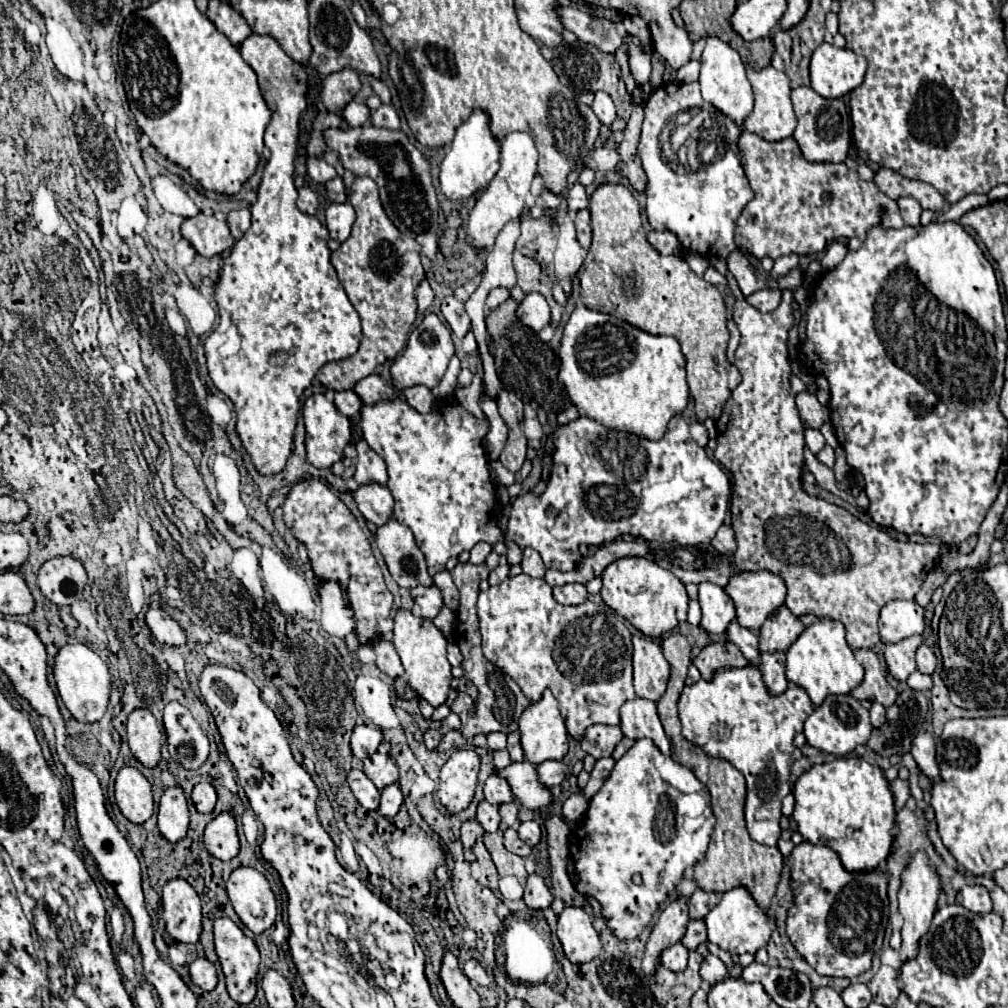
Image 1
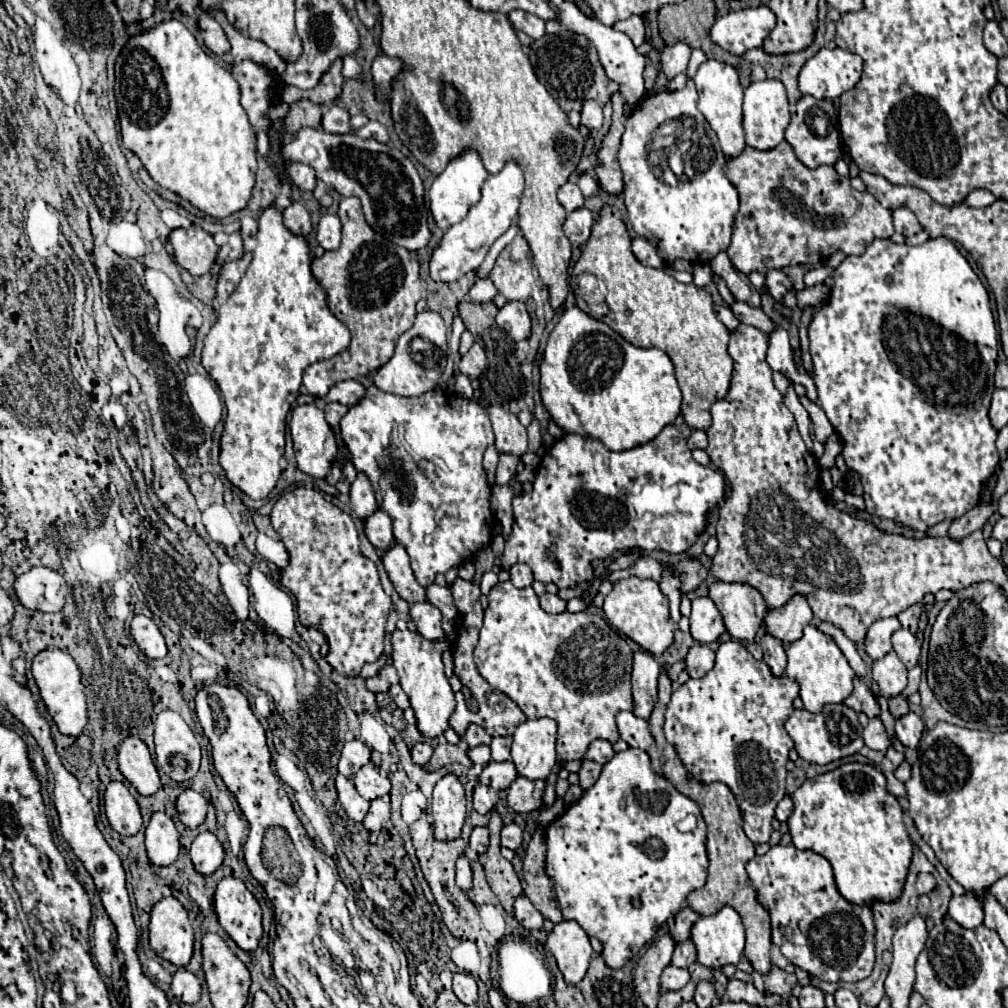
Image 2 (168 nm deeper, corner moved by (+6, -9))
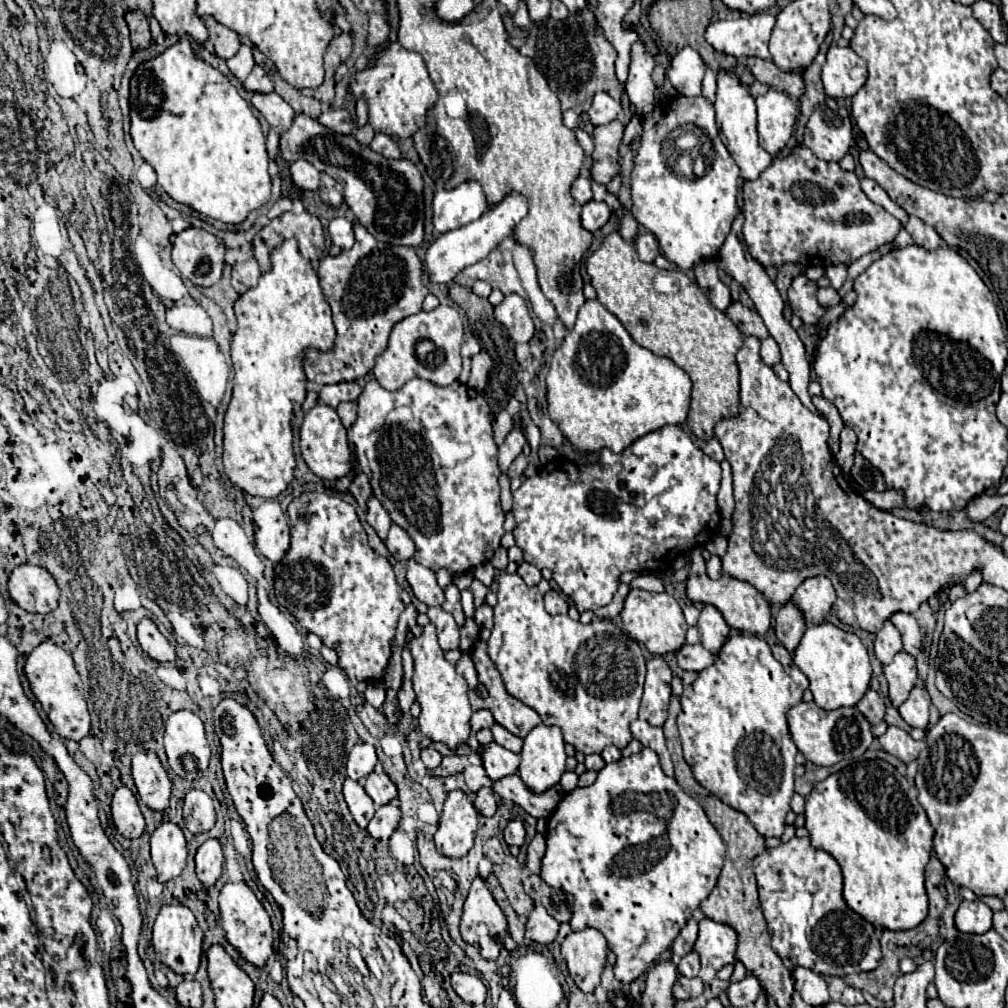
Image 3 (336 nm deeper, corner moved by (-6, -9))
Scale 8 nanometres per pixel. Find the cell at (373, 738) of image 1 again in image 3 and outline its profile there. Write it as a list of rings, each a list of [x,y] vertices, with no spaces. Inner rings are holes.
[[[360,742],[360,744],[356,744],[356,746],[350,750],[348,764],[346,764],[348,778],[352,778],[352,780],[364,780],[364,778],[374,770],[376,764],[378,764],[376,748],[374,748],[372,744]]]

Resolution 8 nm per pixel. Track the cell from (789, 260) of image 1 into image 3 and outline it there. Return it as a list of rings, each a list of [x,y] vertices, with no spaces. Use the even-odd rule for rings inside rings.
[[[796,276],[788,290],[792,312],[802,318],[804,324],[816,324],[824,314],[824,308],[816,300],[816,286],[806,276]]]

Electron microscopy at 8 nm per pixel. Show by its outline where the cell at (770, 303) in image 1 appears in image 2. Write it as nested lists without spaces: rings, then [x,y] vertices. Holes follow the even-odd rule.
[[[734,302],[734,304],[730,306],[730,310],[734,312],[734,316],[736,316],[742,324],[754,326],[754,328],[758,328],[758,330],[764,332],[764,334],[770,334],[770,332],[776,328],[774,322],[762,312],[762,308],[752,308],[752,306],[744,304],[744,302]]]

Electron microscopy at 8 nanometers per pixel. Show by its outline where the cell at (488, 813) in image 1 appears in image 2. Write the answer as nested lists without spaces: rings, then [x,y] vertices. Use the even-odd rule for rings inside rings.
[[[474,828],[470,836],[470,848],[478,854],[482,854],[488,848],[488,828]]]

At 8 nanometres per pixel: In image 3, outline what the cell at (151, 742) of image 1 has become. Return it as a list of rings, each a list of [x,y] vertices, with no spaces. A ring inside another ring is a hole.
[[[140,750],[132,756],[132,776],[138,794],[148,808],[164,810],[168,806],[172,782],[154,752]]]

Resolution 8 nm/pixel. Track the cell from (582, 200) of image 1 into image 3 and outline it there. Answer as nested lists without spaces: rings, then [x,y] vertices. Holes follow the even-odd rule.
[[[582,174],[576,178],[576,182],[572,184],[572,196],[576,198],[576,202],[580,204],[586,204],[592,200],[592,190],[590,190],[590,182],[588,178]]]

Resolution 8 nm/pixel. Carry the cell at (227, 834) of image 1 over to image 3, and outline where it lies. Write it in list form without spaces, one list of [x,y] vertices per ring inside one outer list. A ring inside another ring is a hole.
[[[216,838],[206,840],[198,852],[196,852],[196,874],[204,884],[214,884],[220,874],[222,874],[222,866],[224,866],[224,854],[222,854],[222,846]]]

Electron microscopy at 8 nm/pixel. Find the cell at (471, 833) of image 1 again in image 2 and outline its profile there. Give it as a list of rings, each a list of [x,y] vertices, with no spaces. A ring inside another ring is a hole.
[[[460,856],[458,864],[456,864],[456,884],[464,894],[468,894],[472,890],[472,870],[470,870],[466,856]]]

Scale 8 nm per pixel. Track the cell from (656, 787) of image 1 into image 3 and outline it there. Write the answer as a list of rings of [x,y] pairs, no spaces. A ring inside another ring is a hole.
[[[650,748],[606,764],[592,786],[564,794],[548,820],[546,844],[540,878],[574,896],[572,930],[588,926],[604,934],[608,948],[616,954],[614,974],[624,984],[638,978],[672,946],[690,914],[714,890],[726,856],[726,846],[704,808],[662,772],[658,756]]]

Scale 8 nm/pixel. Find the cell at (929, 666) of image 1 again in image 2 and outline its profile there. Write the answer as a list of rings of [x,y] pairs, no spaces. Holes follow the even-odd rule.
[[[900,628],[892,634],[892,646],[894,646],[894,652],[898,654],[898,658],[904,662],[906,668],[912,668],[918,658],[920,658],[920,648],[916,644],[916,636],[910,634],[908,630]]]

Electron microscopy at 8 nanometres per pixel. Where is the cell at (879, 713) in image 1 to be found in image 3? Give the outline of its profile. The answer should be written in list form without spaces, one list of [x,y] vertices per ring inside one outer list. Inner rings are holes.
[[[888,726],[886,734],[882,734],[882,736],[878,738],[878,742],[880,742],[880,746],[882,746],[888,754],[900,758],[902,762],[912,762],[912,760],[916,760],[918,754],[926,748],[926,742],[924,742],[924,740],[916,742],[916,740],[912,740],[910,734],[906,734],[904,730],[900,730],[900,728],[896,728],[896,726]]]

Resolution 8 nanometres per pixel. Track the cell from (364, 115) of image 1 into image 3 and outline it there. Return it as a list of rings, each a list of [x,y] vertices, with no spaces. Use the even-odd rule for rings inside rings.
[[[328,106],[322,110],[322,116],[318,118],[318,122],[340,134],[350,134],[354,130],[354,120],[352,120],[352,114],[348,112],[348,108],[336,110],[336,108]]]

